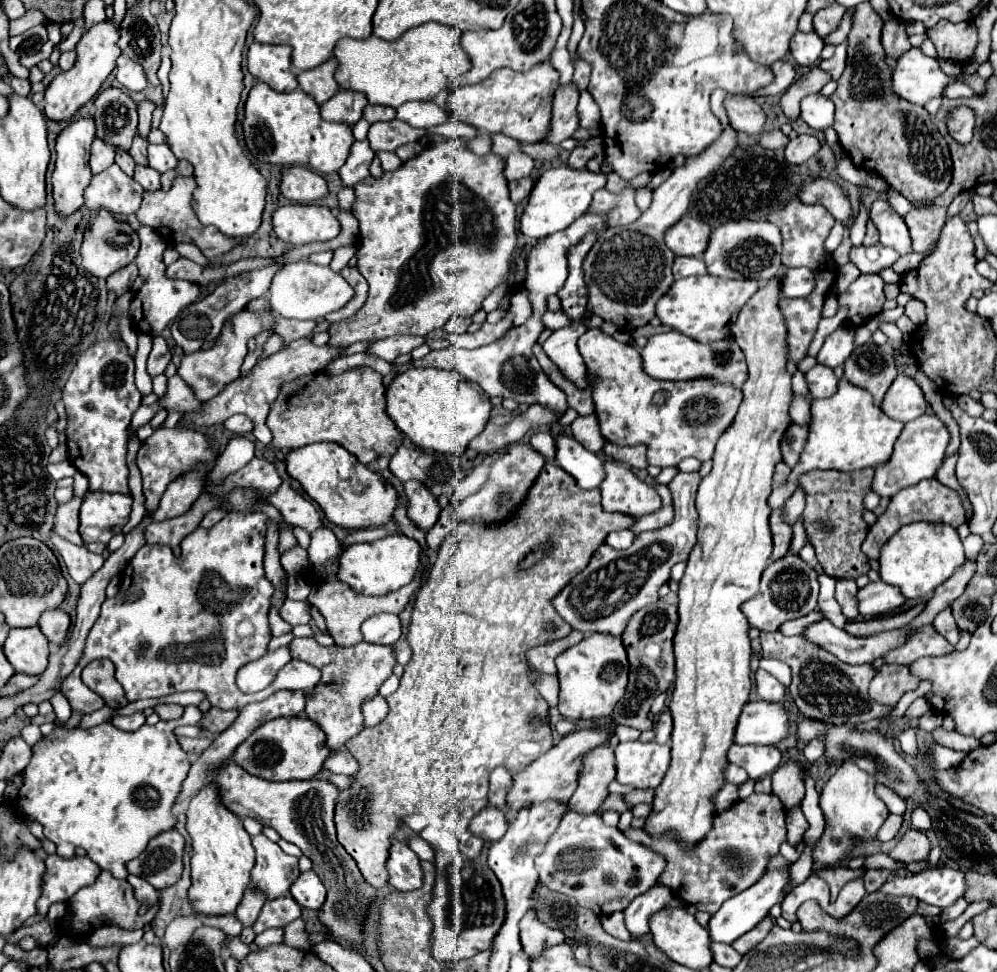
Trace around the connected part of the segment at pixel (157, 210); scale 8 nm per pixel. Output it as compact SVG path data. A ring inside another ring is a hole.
M193 175L189 177L175 177L173 185L169 191L153 191L153 193L145 193L143 197L143 203L141 207L137 209L137 219L139 223L143 225L149 225L149 227L157 227L161 231L161 235L165 235L169 239L169 243L193 243L197 245L203 255L207 259L215 259L227 251L231 251L235 245L239 245L243 239L241 237L223 237L221 231L217 231L215 227L205 227L205 225L199 225L199 219L191 207L191 199L193 199L193 191L197 189L197 183L193 179Z

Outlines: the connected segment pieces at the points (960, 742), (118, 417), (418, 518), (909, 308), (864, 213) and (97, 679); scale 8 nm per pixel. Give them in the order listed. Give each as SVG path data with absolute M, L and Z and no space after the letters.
M937 727L931 735L933 735L933 741L935 743L945 745L945 747L951 747L951 749L957 749L957 751L965 751L965 753L969 753L971 749L975 749L975 747L981 745L979 739L975 739L975 737L951 733L951 731L945 731L943 727Z
M121 339L97 341L79 357L69 381L63 387L67 407L67 447L71 463L89 479L89 489L127 493L127 427L131 415L141 405L141 393L135 387L135 363Z
M413 479L405 483L405 495L409 503L409 513L407 513L409 519L415 521L417 527L429 531L435 525L441 511L437 499L421 481L413 481Z
M911 299L907 305L905 305L905 315L919 327L925 323L927 315L925 315L925 305L919 301L919 299Z
M863 195L859 199L859 215L855 217L853 225L849 227L851 245L853 247L859 247L863 243L863 237L865 237L865 225L867 225L867 217L869 217L869 211L865 207L865 201L863 201Z
M107 659L91 661L83 669L83 683L87 683L95 693L99 693L109 707L125 707L127 697L123 697L123 687L115 679L113 665Z

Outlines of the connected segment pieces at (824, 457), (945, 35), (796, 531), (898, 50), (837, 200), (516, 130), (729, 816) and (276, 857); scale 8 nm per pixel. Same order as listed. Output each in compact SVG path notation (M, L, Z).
M845 379L839 381L839 393L827 399L815 399L811 403L811 427L809 427L809 441L801 453L799 463L793 467L783 491L781 487L773 489L771 493L771 507L777 509L783 505L791 495L789 487L797 487L799 475L813 471L813 469L835 469L835 471L855 471L865 467L877 467L887 463L893 453L893 443L897 441L899 433L903 431L903 423L887 417L877 405L871 401L871 393L865 389L853 387Z
M943 21L943 27L933 29L931 39L937 47L939 59L949 59L953 63L967 63L975 55L977 47L977 29L975 23L963 21L957 25L951 25L949 21Z
M799 517L793 523L793 543L791 543L791 553L799 553L799 549L807 543L807 533L803 527L803 517Z
M893 17L885 23L885 27L883 27L883 49L885 49L887 57L893 57L893 59L901 57L905 51L911 49L901 19L895 21L895 17Z
M811 179L811 181L807 181L807 189L803 189L799 199L803 203L809 203L809 205L823 205L837 221L849 225L849 219L851 219L849 199L831 181L827 181L827 179Z
M551 63L537 65L533 71L515 73L511 69L497 69L479 85L455 89L447 97L445 107L453 119L467 123L477 131L503 133L521 143L539 143L551 129L551 105L555 85L559 85L559 71Z
M753 793L747 799L737 801L731 809L727 809L723 813L717 813L711 833L707 833L707 837L691 853L683 853L681 847L673 839L669 839L669 837L661 837L661 839L659 837L649 837L643 829L627 829L623 833L625 833L627 839L639 841L639 845L659 853L667 861L665 871L657 879L659 883L669 885L683 899L683 903L695 905L699 911L707 911L707 913L713 915L713 913L719 911L723 901L727 901L729 897L749 889L755 881L759 881L759 877L767 869L767 861L779 851L779 845L783 843L787 829L785 829L785 809L783 809L783 803L779 801L779 797L773 795L773 793L771 795Z
M265 835L253 837L253 845L257 851L257 861L251 871L251 887L261 891L267 899L277 899L289 891L301 873L297 869L297 857L287 855Z

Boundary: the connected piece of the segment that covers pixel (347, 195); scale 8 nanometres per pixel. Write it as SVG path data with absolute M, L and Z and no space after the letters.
M343 187L337 197L339 197L339 209L341 209L341 211L353 211L353 205L355 205L355 199L357 199L353 189Z

